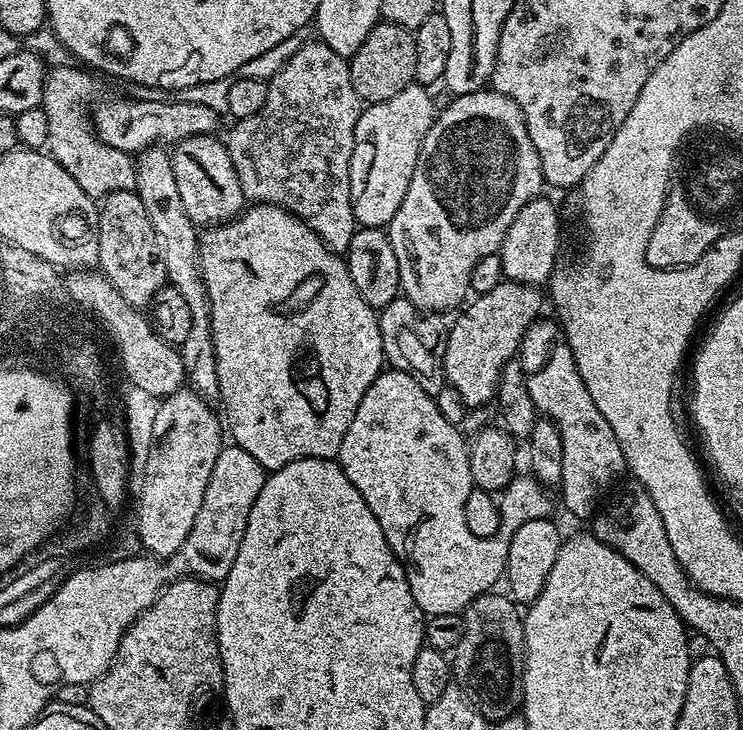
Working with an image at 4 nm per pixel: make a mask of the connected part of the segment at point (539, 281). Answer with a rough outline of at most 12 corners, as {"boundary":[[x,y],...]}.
{"boundary":[[526,202],[498,253],[505,280],[544,286],[558,267],[560,212]]}

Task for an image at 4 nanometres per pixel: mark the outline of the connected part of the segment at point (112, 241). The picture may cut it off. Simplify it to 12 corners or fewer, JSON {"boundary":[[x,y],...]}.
{"boundary":[[134,190],[99,205],[98,268],[130,306],[168,284]]}

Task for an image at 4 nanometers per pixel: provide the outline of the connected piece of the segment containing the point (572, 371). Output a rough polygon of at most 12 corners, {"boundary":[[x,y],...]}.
{"boundary":[[541,318],[518,359],[562,434],[558,491],[591,521],[626,472],[564,329]]}

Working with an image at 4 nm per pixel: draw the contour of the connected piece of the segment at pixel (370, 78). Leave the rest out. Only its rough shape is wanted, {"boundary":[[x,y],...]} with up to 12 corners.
{"boundary":[[381,22],[351,56],[365,105],[416,79],[416,37]]}

